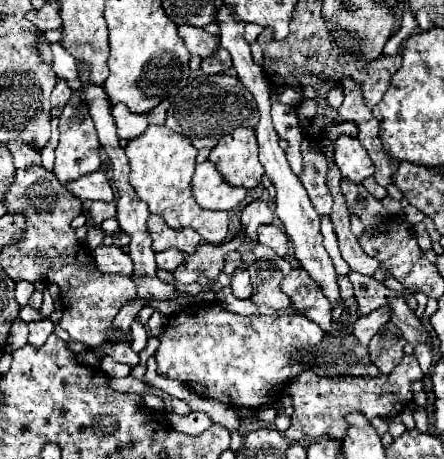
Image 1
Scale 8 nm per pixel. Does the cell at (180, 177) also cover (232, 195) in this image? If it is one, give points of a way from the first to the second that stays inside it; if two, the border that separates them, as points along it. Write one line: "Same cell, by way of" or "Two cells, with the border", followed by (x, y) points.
Two cells, with the border (198, 163), (196, 165), (195, 173), (192, 179), (192, 193), (194, 199), (197, 201), (197, 204), (201, 206), (201, 208), (207, 210), (228, 211)

